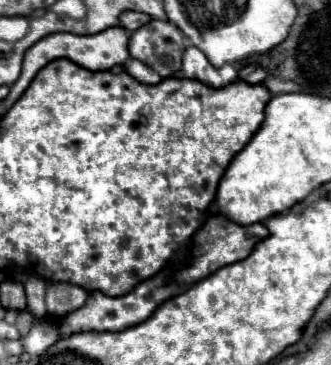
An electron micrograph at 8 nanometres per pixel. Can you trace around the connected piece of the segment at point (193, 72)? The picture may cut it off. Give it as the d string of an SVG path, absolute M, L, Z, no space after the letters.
M196 46L186 48L184 60L182 60L182 72L186 78L198 80L210 88L222 88L224 86L218 70L208 62L208 58Z

